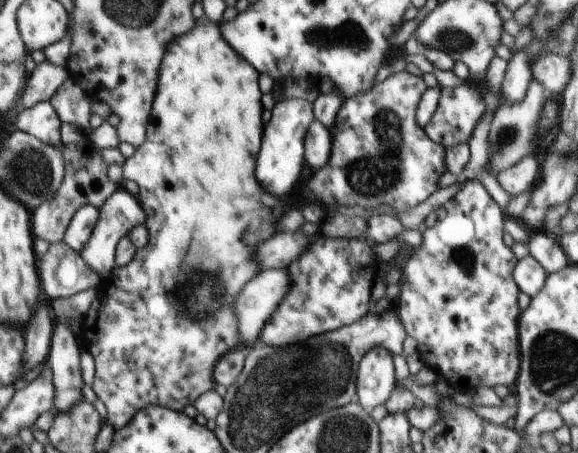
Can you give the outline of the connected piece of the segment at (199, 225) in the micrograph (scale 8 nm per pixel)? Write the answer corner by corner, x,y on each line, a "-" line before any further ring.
203,18
197,22
196,27
190,33
172,39
166,47
166,53
164,53
162,63
160,63
156,97
152,104
148,127
146,127
146,141
139,145
134,155
126,158
123,164
123,179
130,179
136,182
139,187
136,198
140,202
140,207
146,213
144,224
149,233
148,247
136,249
134,259
129,261
126,267
115,266
110,275
100,281
101,291
98,292
81,322
83,333
80,341
85,349
92,354
95,361
95,377
91,388
106,406
108,412
106,420
115,431
126,427
140,409
157,405
182,412
187,405
193,405
200,395
214,389
216,385
213,377
214,366
226,351
230,351
236,343
240,343
238,331
236,331
234,311
230,309
232,299
242,289
242,285
246,285
254,277
254,273
260,271
256,267
256,263
250,261
250,251
258,243
262,243
262,241
266,241
268,237
274,235
274,223
282,215
282,209
280,209
282,207
280,205
282,196
272,197
272,195
264,193
260,189
260,185
256,183
254,175
252,175
254,161
256,161
256,155
260,151
260,143
262,143
265,128
265,124
262,123
262,111
264,109
262,109
262,103
260,103
260,99
262,99
260,95
262,94
260,88
258,88
259,73
248,61
238,55
229,43
222,39
219,25
219,23
205,21
205,18

